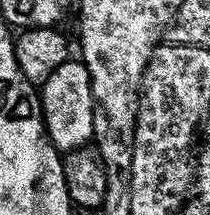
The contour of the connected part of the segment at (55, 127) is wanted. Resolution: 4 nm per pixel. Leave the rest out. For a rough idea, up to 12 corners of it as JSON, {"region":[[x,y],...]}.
{"region":[[63,62],[39,87],[48,140],[62,154],[93,140],[85,62]]}

